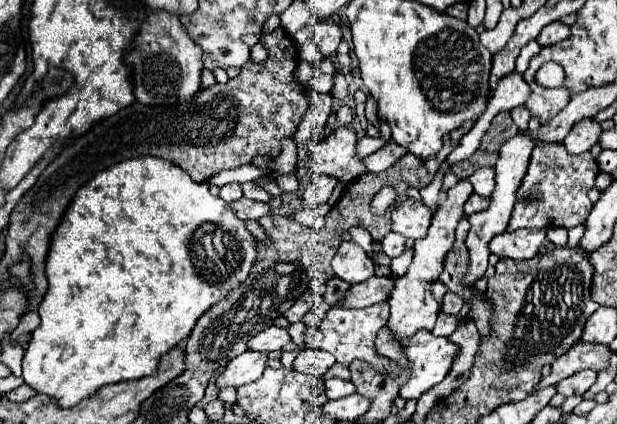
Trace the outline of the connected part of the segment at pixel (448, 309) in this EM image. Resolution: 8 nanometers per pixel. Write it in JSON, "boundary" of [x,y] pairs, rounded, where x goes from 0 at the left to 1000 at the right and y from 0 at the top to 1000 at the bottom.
{"boundary":[[[723,691],[720,710],[716,710],[716,733],[723,743],[746,743],[752,724],[752,705],[746,696],[736,696],[736,691]]]}

